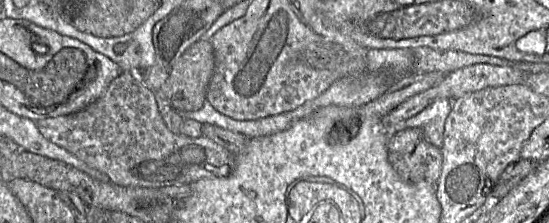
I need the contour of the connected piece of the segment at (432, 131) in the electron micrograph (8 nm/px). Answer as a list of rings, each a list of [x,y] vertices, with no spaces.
[[[439,98],[421,112],[395,126],[395,131],[404,128],[418,128],[426,141],[440,148],[443,145],[445,121],[451,111],[452,100]]]

